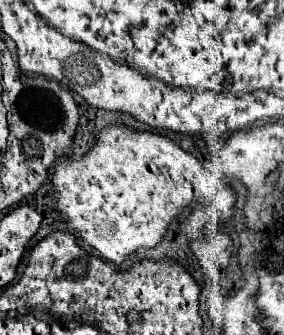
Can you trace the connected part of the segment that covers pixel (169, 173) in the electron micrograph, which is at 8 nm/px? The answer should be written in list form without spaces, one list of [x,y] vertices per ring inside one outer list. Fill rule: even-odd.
[[[109,126],[101,130],[99,138],[83,160],[61,160],[55,166],[53,176],[59,214],[63,214],[71,230],[77,230],[77,234],[89,246],[97,248],[97,252],[101,252],[103,258],[113,264],[121,264],[141,246],[155,248],[179,212],[197,200],[215,204],[219,210],[229,212],[233,208],[231,204],[235,204],[235,192],[227,184],[223,184],[223,190],[219,186],[221,182],[217,174],[211,174],[195,156],[181,150],[169,138],[151,132],[135,132],[125,126]]]

